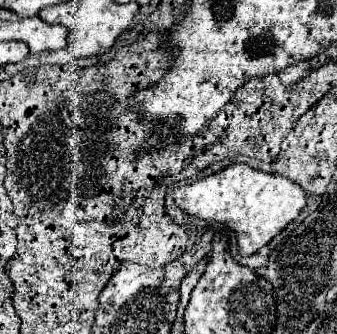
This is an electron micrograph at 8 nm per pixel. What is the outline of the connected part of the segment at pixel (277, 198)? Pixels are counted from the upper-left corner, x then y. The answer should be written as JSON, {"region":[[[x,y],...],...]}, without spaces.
{"region":[[[231,164],[191,186],[173,190],[175,204],[191,216],[217,220],[235,230],[239,254],[251,256],[269,244],[289,222],[293,222],[307,202],[307,192],[295,182],[279,174],[267,174],[247,164]]]}

